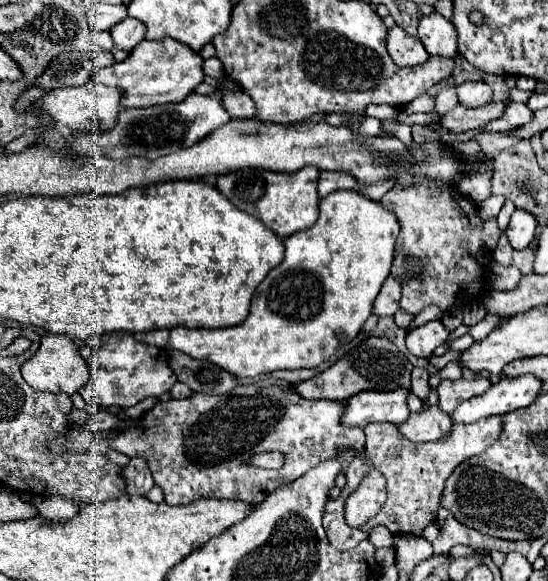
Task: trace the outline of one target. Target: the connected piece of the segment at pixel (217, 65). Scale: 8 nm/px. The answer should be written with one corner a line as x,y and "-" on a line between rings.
215,56
204,61
203,71
205,75
215,77
215,79
219,79
219,77
223,77
224,75
223,65

